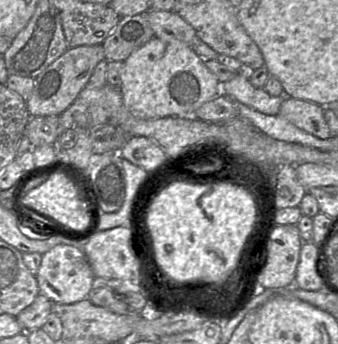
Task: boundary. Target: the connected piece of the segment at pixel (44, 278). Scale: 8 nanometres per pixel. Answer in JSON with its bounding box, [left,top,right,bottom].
[36,244,95,304]

